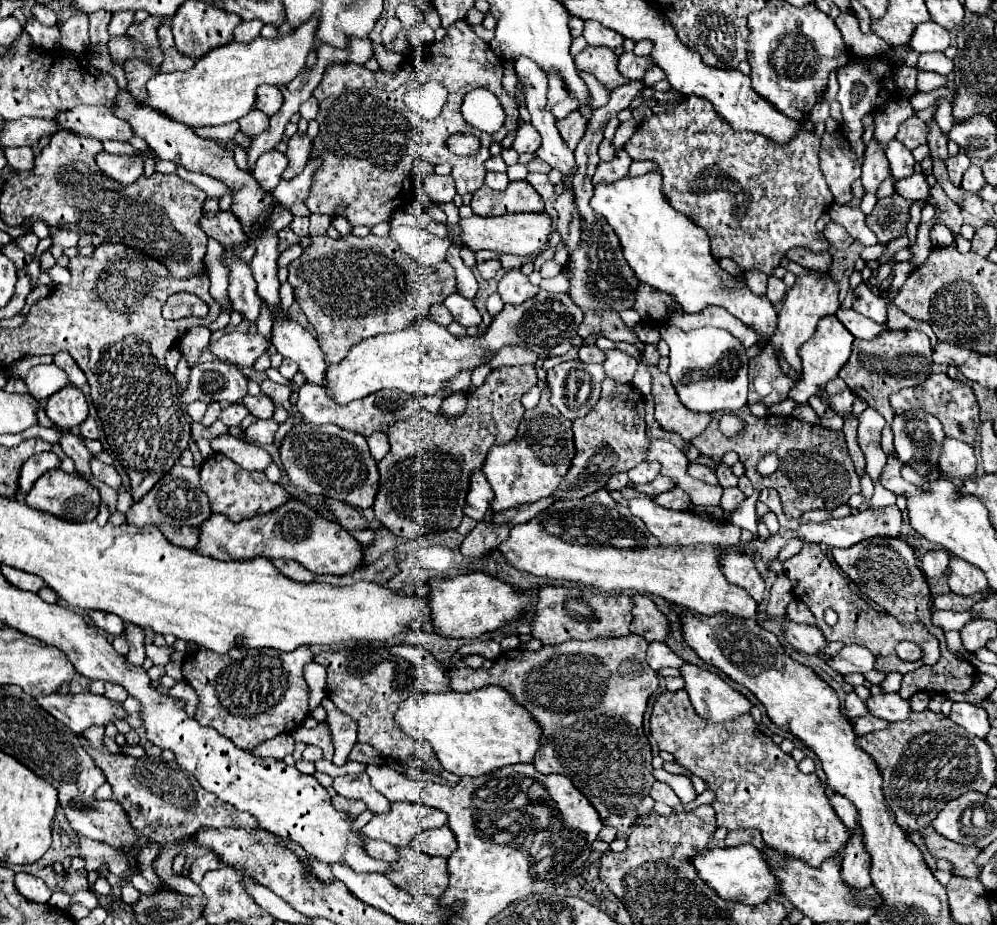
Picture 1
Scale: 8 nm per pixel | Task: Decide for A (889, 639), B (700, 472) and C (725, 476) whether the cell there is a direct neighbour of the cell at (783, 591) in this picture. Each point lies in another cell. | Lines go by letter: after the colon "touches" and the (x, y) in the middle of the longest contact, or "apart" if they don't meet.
A: touches (790, 583)
B: apart
C: apart

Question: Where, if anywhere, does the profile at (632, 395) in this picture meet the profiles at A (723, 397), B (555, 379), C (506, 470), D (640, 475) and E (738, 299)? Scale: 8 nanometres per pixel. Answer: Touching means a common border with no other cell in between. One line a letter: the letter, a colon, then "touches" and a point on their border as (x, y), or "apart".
A: apart
B: touches (594, 404)
C: touches (570, 460)
D: touches (634, 466)
E: apart

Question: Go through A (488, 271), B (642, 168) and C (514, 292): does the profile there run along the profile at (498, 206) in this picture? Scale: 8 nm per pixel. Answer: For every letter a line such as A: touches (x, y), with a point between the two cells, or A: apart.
A: apart
B: apart
C: apart

